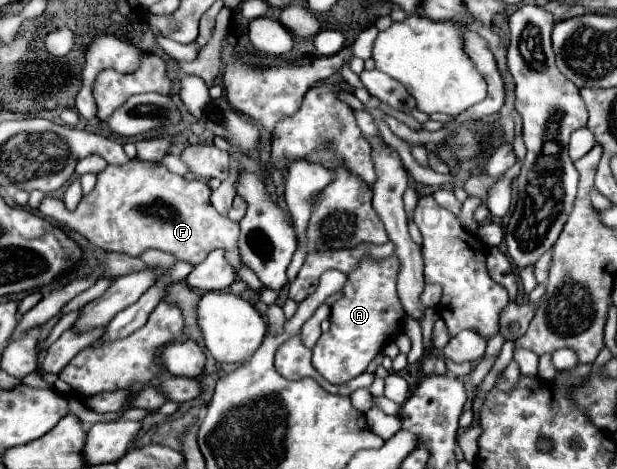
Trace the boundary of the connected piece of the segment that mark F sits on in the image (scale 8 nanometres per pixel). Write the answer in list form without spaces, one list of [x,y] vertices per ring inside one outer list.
[[[133,158],[131,162],[123,166],[107,166],[103,172],[97,174],[95,188],[81,198],[79,206],[75,210],[67,210],[63,198],[49,198],[45,196],[39,212],[47,218],[57,220],[61,226],[67,226],[79,234],[83,234],[89,242],[95,246],[109,250],[109,252],[123,252],[129,256],[139,256],[149,248],[163,250],[175,254],[179,260],[187,260],[189,264],[197,266],[203,262],[209,254],[209,248],[223,248],[227,250],[227,260],[235,266],[235,270],[241,266],[241,256],[237,248],[239,238],[239,224],[231,222],[229,218],[223,218],[217,214],[217,210],[209,202],[211,188],[203,180],[189,180],[185,176],[171,174],[163,164],[151,164],[143,162],[139,158]]]

